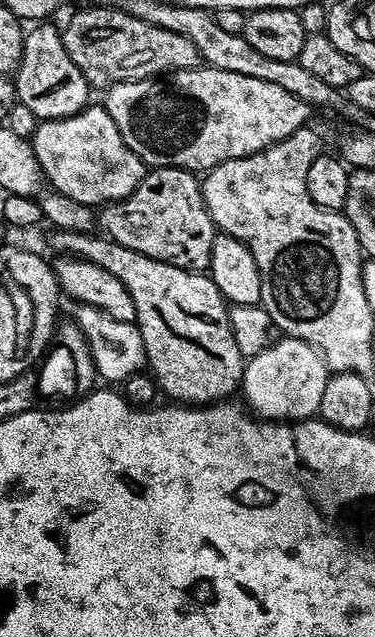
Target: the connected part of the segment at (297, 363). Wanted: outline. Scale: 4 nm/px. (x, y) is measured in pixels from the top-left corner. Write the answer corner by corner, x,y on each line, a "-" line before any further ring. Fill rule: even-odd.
284,336
274,340
269,348
265,348
255,357
248,358
243,371
241,394
243,393
250,412
262,420
278,423
296,423
300,420
310,420
318,414
320,400
323,399
324,388
331,371
326,367
317,349
306,341

